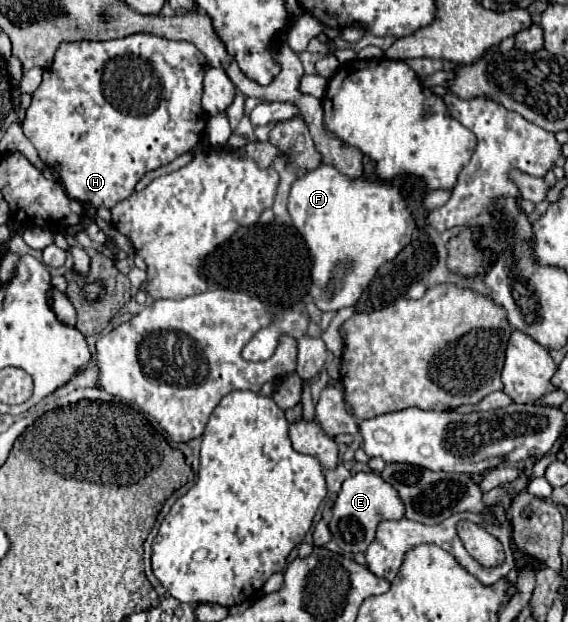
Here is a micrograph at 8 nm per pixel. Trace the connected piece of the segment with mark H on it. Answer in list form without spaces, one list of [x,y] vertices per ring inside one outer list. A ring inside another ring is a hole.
[[[131,34],[125,38],[115,38],[115,40],[103,40],[103,42],[91,42],[91,40],[75,40],[75,42],[61,42],[53,62],[45,68],[43,72],[43,82],[35,90],[31,106],[27,108],[25,120],[21,122],[25,136],[33,142],[33,146],[39,152],[39,158],[53,168],[59,174],[59,180],[65,188],[65,192],[79,202],[85,202],[93,208],[113,208],[115,204],[123,202],[129,194],[133,194],[133,186],[139,182],[139,178],[155,170],[163,164],[169,164],[177,156],[193,150],[201,138],[201,132],[205,130],[207,124],[207,112],[201,108],[201,96],[203,96],[203,74],[207,70],[207,60],[205,56],[191,44],[191,42],[177,42],[177,40],[167,40],[161,36],[153,34]]]

